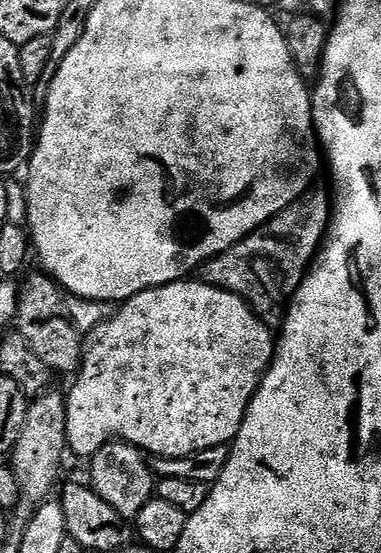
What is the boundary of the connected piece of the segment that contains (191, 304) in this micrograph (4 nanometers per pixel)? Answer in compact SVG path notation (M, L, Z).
M200 279L172 281L163 287L143 291L131 300L124 302L113 318L107 319L101 326L95 327L84 338L81 347L81 365L75 374L77 382L74 383L73 390L68 390L65 402L65 414L67 415L65 444L72 451L77 452L82 459L93 457L95 451L99 451L99 447L103 447L109 441L126 441L128 445L133 445L136 449L153 457L190 457L192 453L198 453L207 447L229 445L243 423L245 412L255 391L261 386L261 380L269 371L269 364L273 361L274 348L274 330L266 325L239 295L228 293L225 289L204 285Z

